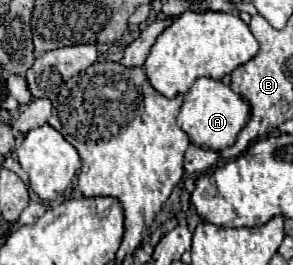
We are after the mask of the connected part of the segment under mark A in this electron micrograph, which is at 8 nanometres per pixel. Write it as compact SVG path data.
M198 78L192 88L184 94L184 104L178 114L178 126L188 134L192 144L200 148L214 148L220 152L236 142L236 136L250 120L250 106L248 102L236 94L230 86L222 84L220 80L212 78Z

